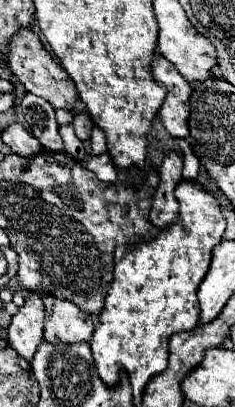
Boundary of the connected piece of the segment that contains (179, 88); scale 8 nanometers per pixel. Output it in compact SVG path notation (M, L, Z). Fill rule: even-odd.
M153 54L151 76L157 84L167 90L167 98L157 118L163 122L167 132L177 138L185 138L189 134L187 116L189 116L189 96L191 84L177 72L177 68L163 58L161 54Z

